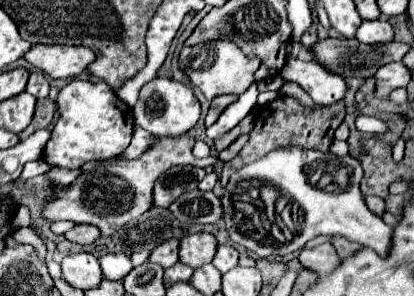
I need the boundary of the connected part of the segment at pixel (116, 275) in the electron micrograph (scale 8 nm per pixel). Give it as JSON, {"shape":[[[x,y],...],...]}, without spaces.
{"shape":[[[114,252],[114,254],[106,254],[102,258],[98,258],[100,266],[102,266],[102,274],[108,280],[124,280],[124,276],[134,268],[130,262],[130,256],[124,252]]]}

